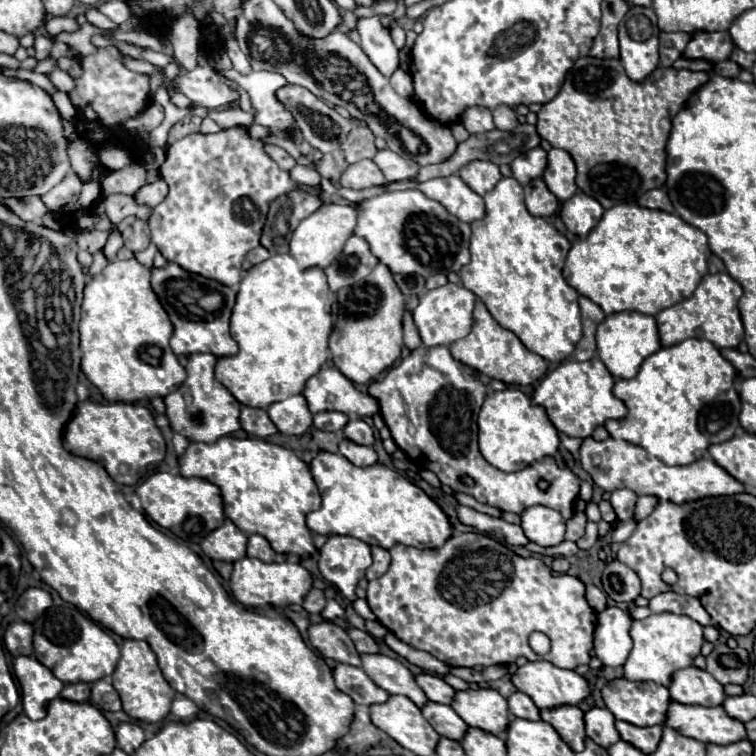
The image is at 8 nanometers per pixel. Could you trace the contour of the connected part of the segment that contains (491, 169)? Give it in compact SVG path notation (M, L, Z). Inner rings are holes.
M475 161L475 163L467 163L465 167L459 169L459 177L479 195L485 195L487 191L491 191L497 181L501 179L499 167L495 163L487 163L487 161Z

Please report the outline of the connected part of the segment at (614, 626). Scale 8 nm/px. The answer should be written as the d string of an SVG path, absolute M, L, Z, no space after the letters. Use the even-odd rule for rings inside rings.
M607 607L597 615L595 629L595 655L607 667L621 667L631 649L633 641L629 635L633 619L619 607Z

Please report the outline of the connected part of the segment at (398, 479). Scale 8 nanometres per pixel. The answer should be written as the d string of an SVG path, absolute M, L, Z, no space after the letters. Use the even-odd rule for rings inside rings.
M321 451L311 461L311 473L323 497L321 507L307 515L307 527L313 533L351 535L383 549L391 549L395 543L435 549L443 547L453 535L453 525L443 509L423 489L381 463L355 467L339 453Z

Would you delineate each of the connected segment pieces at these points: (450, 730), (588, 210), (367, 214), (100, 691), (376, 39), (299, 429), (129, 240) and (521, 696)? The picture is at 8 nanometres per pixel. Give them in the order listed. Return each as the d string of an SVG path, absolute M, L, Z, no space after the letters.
M429 701L421 711L423 711L423 717L431 723L431 727L441 737L461 741L469 729L467 723L453 711L451 705L441 705L441 703Z
M579 191L577 195L573 195L563 203L561 219L573 235L587 237L589 231L595 227L595 223L599 223L603 211L605 209L597 199L591 199L589 195L583 195Z
M415 189L383 193L379 197L373 197L373 199L367 199L365 203L361 203L355 235L365 237L367 243L371 245L371 253L381 263L385 263L393 273L405 273L405 275L419 273L423 277L431 277L431 275L449 273L449 271L457 273L463 265L469 263L471 225L459 221L441 203L425 197L421 191L415 191Z
M99 679L99 681L87 684L91 686L90 703L93 706L99 707L101 711L121 711L119 695L117 695L117 691L113 689L113 685L109 681Z
M379 15L373 17L361 17L357 19L357 31L361 35L361 49L371 59L371 63L389 77L395 67L399 67L399 49L395 47L391 39L389 27L385 27L379 19Z
M293 395L273 403L267 413L277 429L285 435L303 435L313 423L313 413L309 411L307 399L303 395Z
M137 219L137 221L135 221L131 227L127 227L121 235L123 235L125 247L131 249L133 253L147 249L147 245L151 243L151 239L149 239L149 227L147 227L147 223L141 221L141 219Z
M521 691L513 693L509 699L509 711L513 717L521 717L521 719L527 719L527 721L539 721L541 715L539 715L539 709L537 705L533 703L533 699Z

